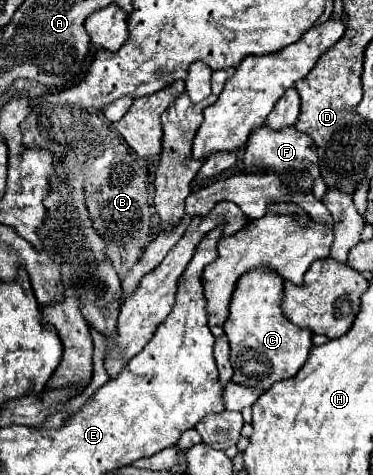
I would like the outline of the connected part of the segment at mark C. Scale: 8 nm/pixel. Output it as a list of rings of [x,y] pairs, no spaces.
[[[254,269],[238,281],[238,289],[230,301],[230,317],[224,331],[230,341],[230,361],[234,367],[232,381],[266,393],[274,383],[294,377],[306,363],[312,349],[312,331],[294,325],[282,311],[284,281],[266,269]]]

